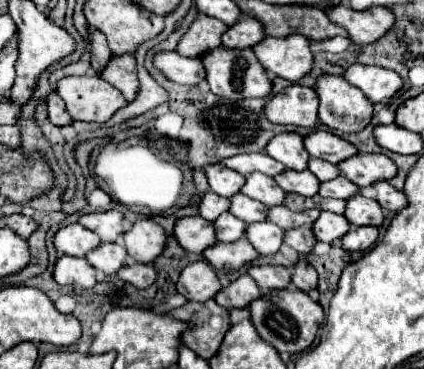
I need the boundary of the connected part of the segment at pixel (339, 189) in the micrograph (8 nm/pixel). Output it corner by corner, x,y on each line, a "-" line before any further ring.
338,175
336,179
332,179
332,181
324,181
324,183
320,183
320,195
322,197
336,197
336,199
348,199
348,197
352,197
352,195
356,195
360,189
352,183
352,181
348,181
344,175

